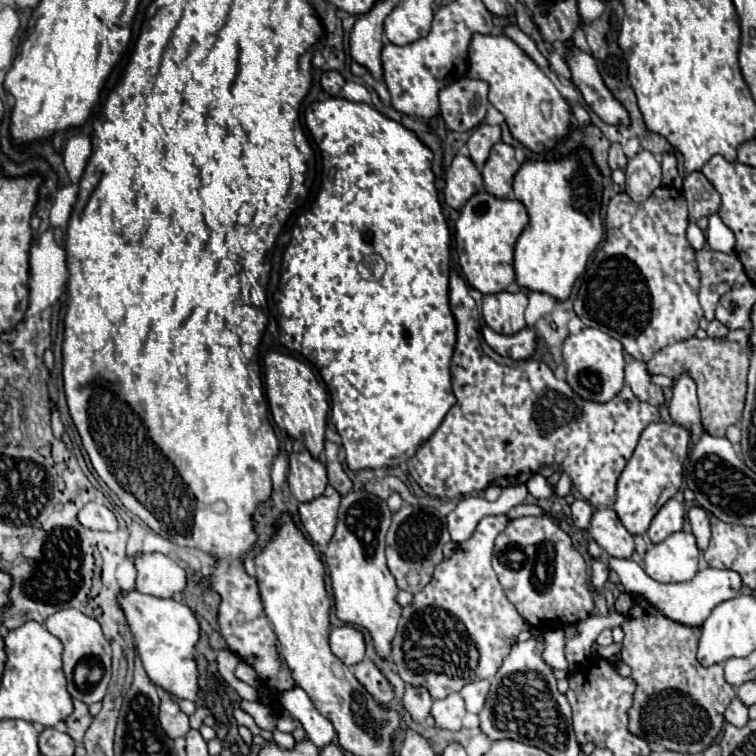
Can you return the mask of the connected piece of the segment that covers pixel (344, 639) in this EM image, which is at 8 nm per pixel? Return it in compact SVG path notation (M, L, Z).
M350 624L330 630L330 648L346 666L354 666L366 656L364 634Z

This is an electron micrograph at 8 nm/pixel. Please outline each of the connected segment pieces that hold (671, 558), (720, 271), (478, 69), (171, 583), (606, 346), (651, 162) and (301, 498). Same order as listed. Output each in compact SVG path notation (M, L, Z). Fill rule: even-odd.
M674 532L644 556L644 570L658 582L686 582L698 572L700 550L692 532Z
M702 248L700 252L696 252L696 256L698 256L698 270L702 276L700 306L704 308L706 320L712 320L720 296L732 290L734 284L738 286L748 282L748 278L744 268L740 278L740 260L736 254L724 254L710 248Z
M474 34L474 38L470 40L470 54L468 54L468 78L478 78L488 82L490 90L488 90L488 100L492 106L496 106L504 118L506 124L512 132L512 136L516 140L520 140L526 148L530 148L532 152L542 152L552 148L560 138L564 138L568 134L568 126L570 126L570 104L562 98L562 94L556 90L554 82L532 62L532 58L508 36L504 34ZM544 104L550 106L548 112L544 112Z
M160 552L136 554L134 566L138 572L136 590L142 594L172 598L176 592L182 592L186 588L186 572L166 554L160 554Z
M582 328L578 334L566 338L562 354L566 362L566 382L584 400L608 402L624 386L624 348L610 334L598 328Z
M640 150L626 166L626 192L634 202L644 202L662 184L660 162L648 152Z
M294 440L288 472L288 486L292 496L298 502L310 502L322 496L326 484L326 466L318 458L314 458L300 440Z

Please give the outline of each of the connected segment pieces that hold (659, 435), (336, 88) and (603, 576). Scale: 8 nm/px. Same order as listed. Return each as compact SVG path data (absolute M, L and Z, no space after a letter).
M652 422L642 432L632 458L628 460L626 468L618 478L616 502L614 502L614 512L618 514L620 522L626 526L630 534L646 534L654 514L662 508L662 504L668 498L672 498L678 492L682 484L688 444L690 444L690 432L678 424Z
M328 70L328 72L322 74L320 84L322 84L322 88L324 88L330 96L338 96L340 90L342 90L342 86L344 86L344 78L342 78L336 70Z
M600 560L592 562L592 586L596 590L604 588L604 582L608 580L608 572L610 572L610 568L606 562L600 562Z

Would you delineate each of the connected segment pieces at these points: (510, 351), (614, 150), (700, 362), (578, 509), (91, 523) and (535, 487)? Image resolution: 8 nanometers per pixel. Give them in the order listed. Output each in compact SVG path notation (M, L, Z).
M482 328L484 340L492 350L496 350L500 356L508 356L512 360L528 360L536 350L536 332L534 328L522 328L518 334L498 334L492 328Z
M612 144L610 146L610 158L608 158L608 162L610 162L610 168L612 170L616 170L616 168L624 168L626 166L626 154L624 154L624 150L622 150L622 144Z
M688 338L672 346L662 348L646 362L650 374L664 374L676 380L682 372L688 372L698 388L702 426L712 436L724 436L726 428L742 420L744 398L746 398L746 374L748 374L748 352L728 338Z
M576 500L572 504L572 522L574 522L574 526L580 528L580 530L588 530L590 518L592 518L592 506L584 500Z
M88 502L80 512L78 512L78 522L90 530L116 530L118 522L116 516L98 502Z
M536 473L526 484L528 492L536 499L549 499L554 495L553 490L539 473Z

